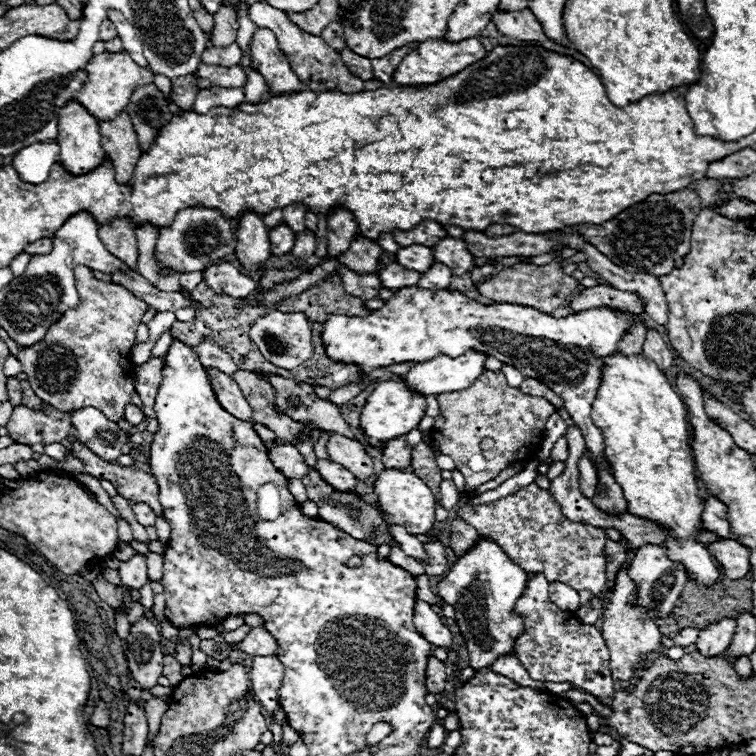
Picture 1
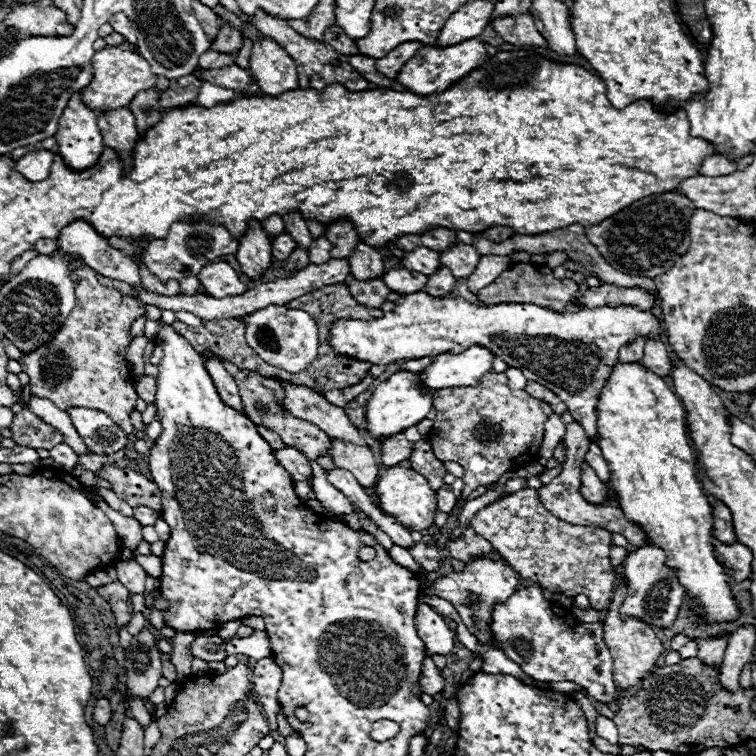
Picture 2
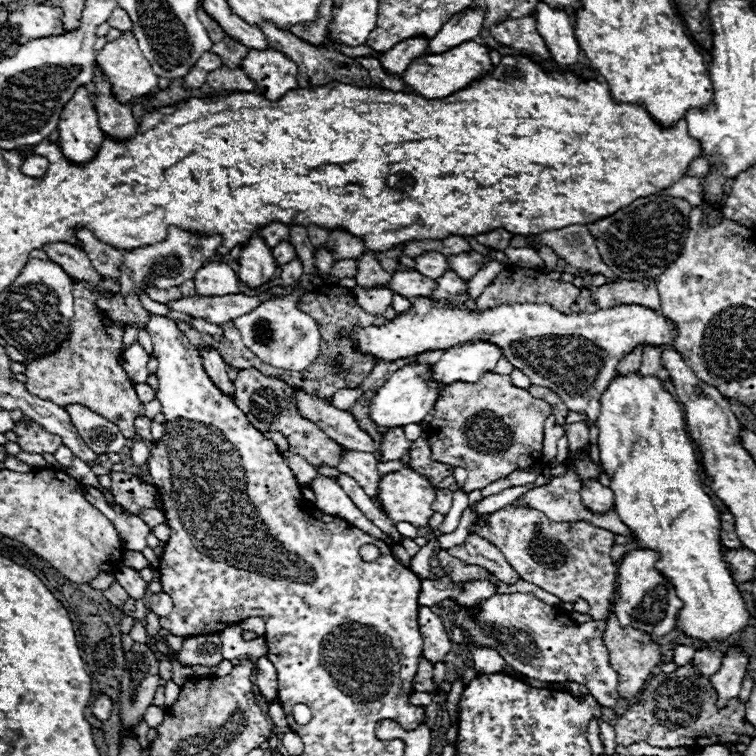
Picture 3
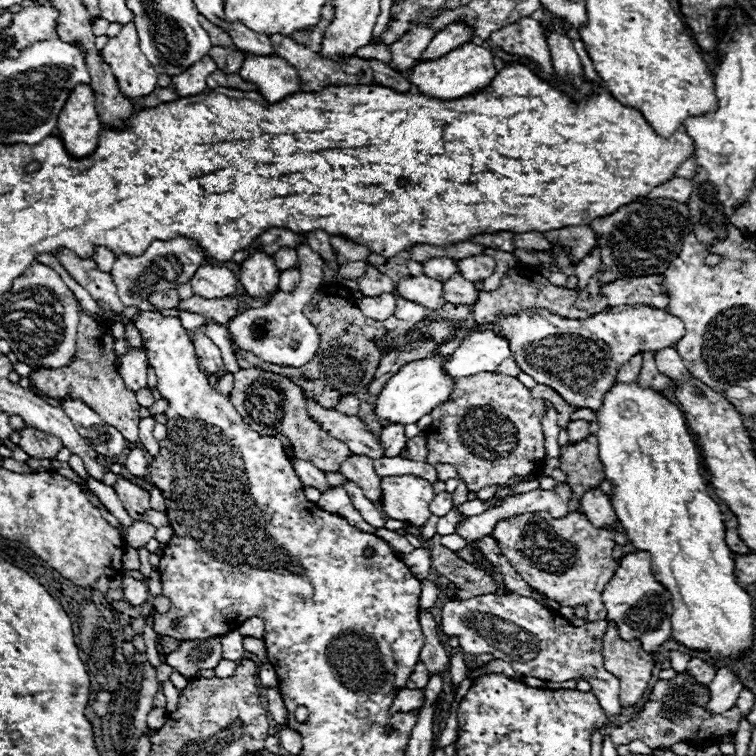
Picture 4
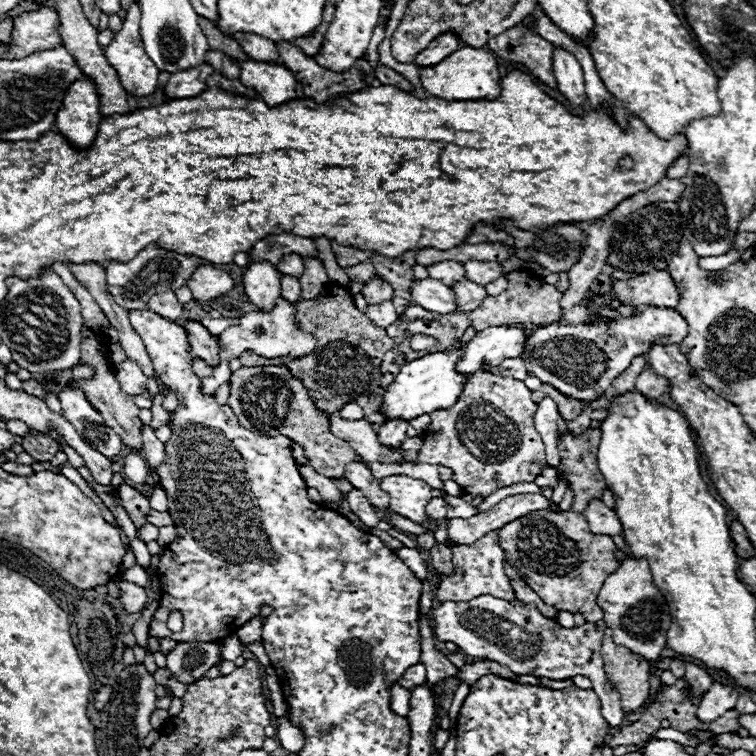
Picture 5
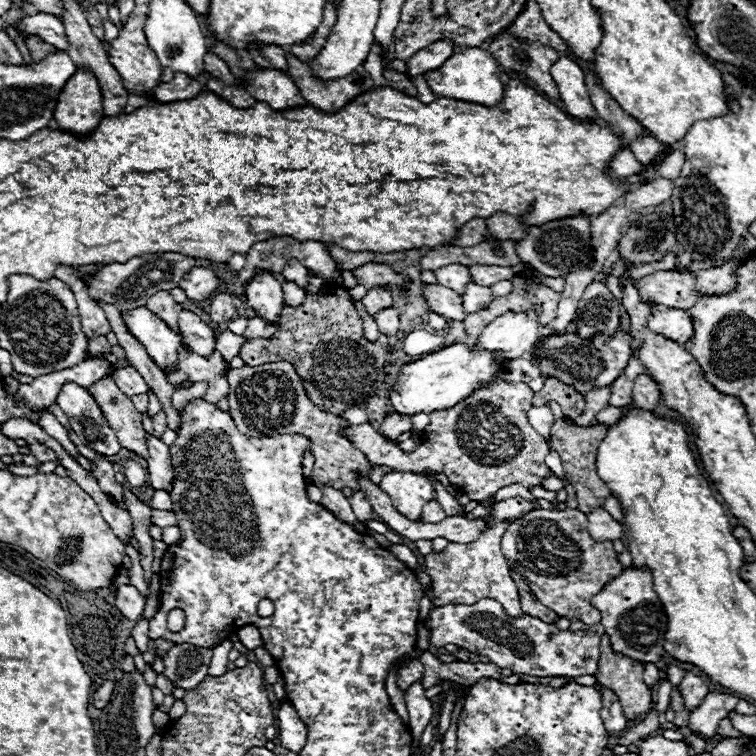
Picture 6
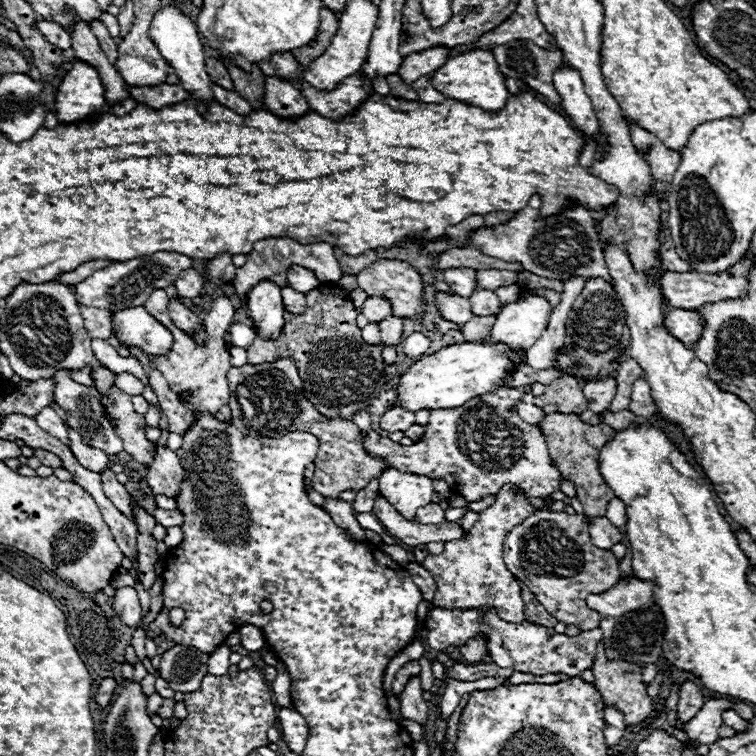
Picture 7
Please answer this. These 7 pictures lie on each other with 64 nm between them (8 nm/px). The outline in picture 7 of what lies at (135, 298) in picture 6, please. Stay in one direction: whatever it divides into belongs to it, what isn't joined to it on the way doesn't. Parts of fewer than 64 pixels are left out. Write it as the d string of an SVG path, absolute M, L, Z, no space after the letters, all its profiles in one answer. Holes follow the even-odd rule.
M156 252L146 258L132 258L126 262L114 262L108 268L102 268L94 272L88 280L76 284L76 300L78 304L86 306L96 306L104 310L124 310L124 308L134 308L142 306L144 300L154 292L152 288L166 288L176 282L178 274L182 270L192 268L192 260L184 254L176 252Z

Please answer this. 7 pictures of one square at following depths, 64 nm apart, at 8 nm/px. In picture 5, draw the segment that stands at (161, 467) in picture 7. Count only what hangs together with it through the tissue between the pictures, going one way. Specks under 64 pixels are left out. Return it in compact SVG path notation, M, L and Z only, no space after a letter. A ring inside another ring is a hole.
M142 426L142 456L150 464L150 468L158 468L164 460L164 444L154 436L154 430L150 426Z

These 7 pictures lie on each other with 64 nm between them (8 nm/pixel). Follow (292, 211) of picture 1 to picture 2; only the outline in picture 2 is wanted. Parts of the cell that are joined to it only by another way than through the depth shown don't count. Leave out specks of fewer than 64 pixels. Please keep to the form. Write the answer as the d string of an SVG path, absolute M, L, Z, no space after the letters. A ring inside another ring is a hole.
M290 212L288 216L284 216L284 228L298 246L306 246L306 248L312 246L312 236L306 228L306 220L300 218L300 212Z

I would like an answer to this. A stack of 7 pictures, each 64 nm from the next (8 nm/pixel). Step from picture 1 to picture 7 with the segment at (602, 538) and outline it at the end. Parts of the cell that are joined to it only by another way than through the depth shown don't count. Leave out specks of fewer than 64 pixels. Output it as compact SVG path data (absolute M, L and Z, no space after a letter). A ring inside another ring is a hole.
M538 510L528 520L512 528L504 540L504 562L544 604L556 620L576 624L580 630L592 630L600 624L600 614L586 606L588 594L600 594L612 588L620 578L620 564L612 550L596 548L590 542L588 522L582 514Z

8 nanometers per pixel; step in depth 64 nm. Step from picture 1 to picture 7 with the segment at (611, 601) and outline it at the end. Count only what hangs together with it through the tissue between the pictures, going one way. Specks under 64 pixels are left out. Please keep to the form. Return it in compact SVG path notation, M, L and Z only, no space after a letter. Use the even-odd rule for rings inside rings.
M604 642L598 644L598 652L596 652L596 660L592 666L594 672L594 686L596 690L602 694L602 700L606 706L616 706L622 714L628 726L640 724L644 722L652 710L654 710L654 702L652 698L646 694L646 684L642 682L642 668L638 664L628 664L626 660L608 660L606 658L606 648Z

